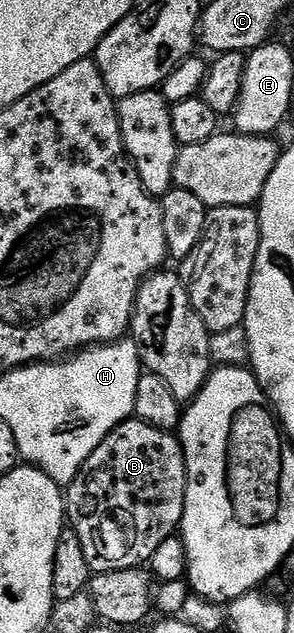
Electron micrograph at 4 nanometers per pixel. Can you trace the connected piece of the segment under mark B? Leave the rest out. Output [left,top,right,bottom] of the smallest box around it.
[65,417,186,570]

